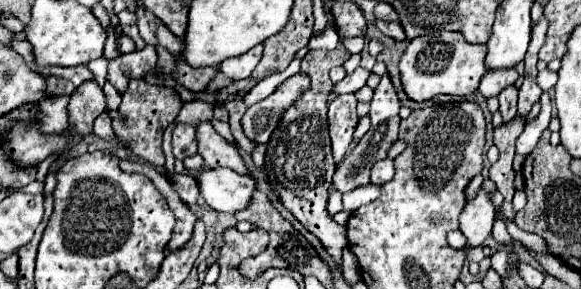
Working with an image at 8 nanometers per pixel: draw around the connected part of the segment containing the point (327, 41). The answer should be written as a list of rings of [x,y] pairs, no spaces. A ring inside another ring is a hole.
[[[328,24],[326,26],[326,30],[320,34],[320,36],[312,36],[312,40],[310,40],[310,48],[328,48],[328,50],[334,50],[334,48],[338,48],[338,32]]]

